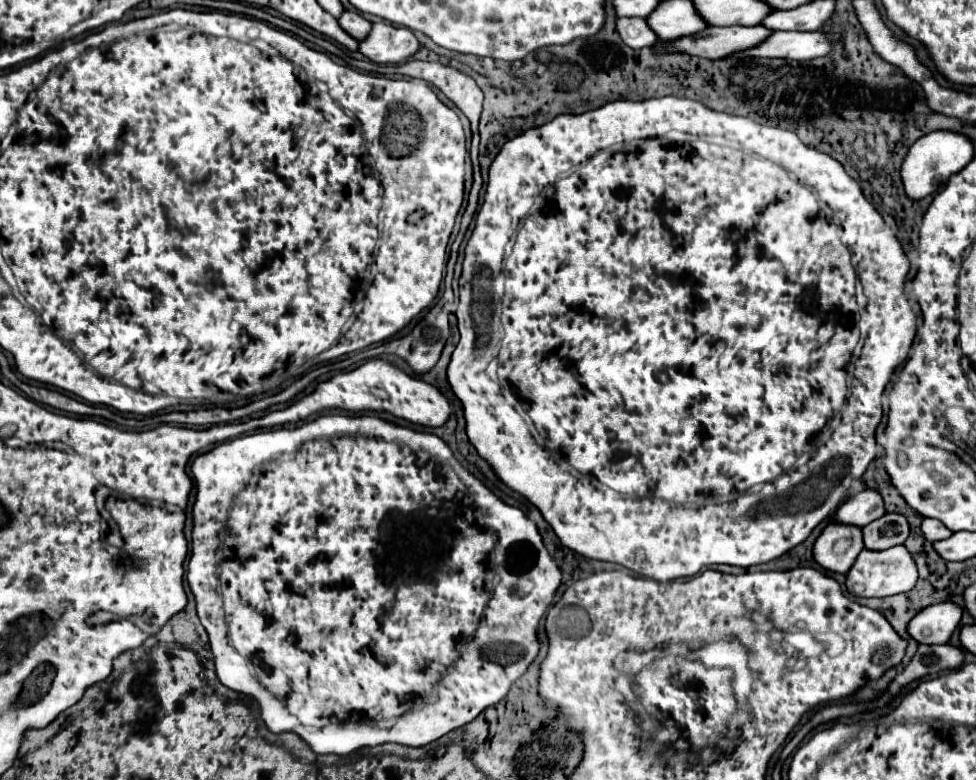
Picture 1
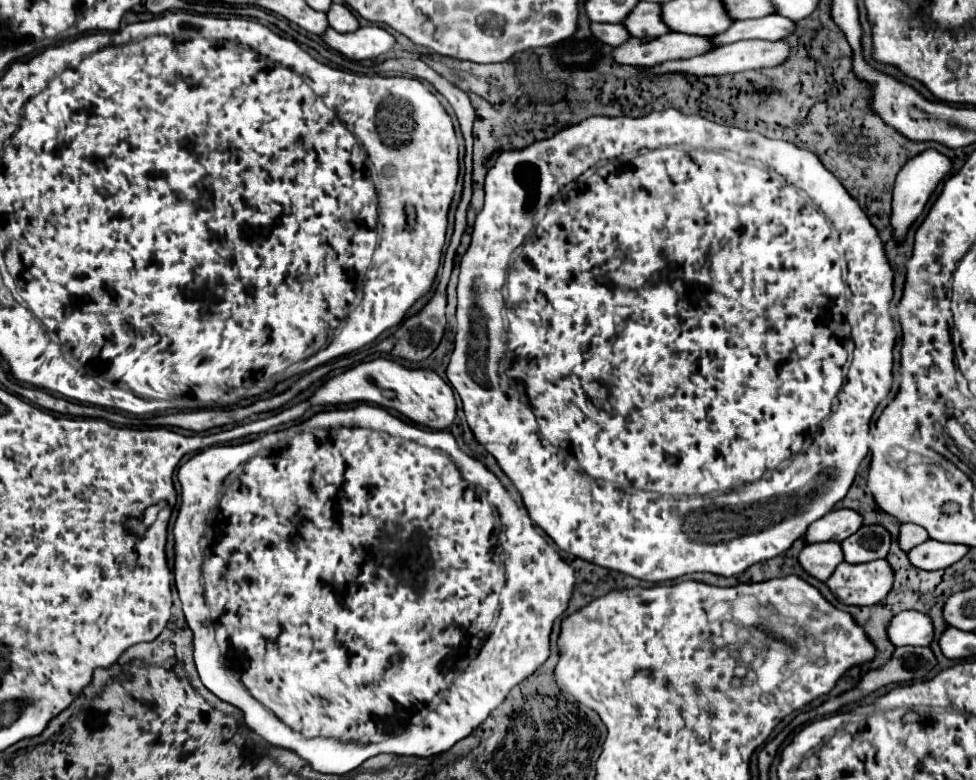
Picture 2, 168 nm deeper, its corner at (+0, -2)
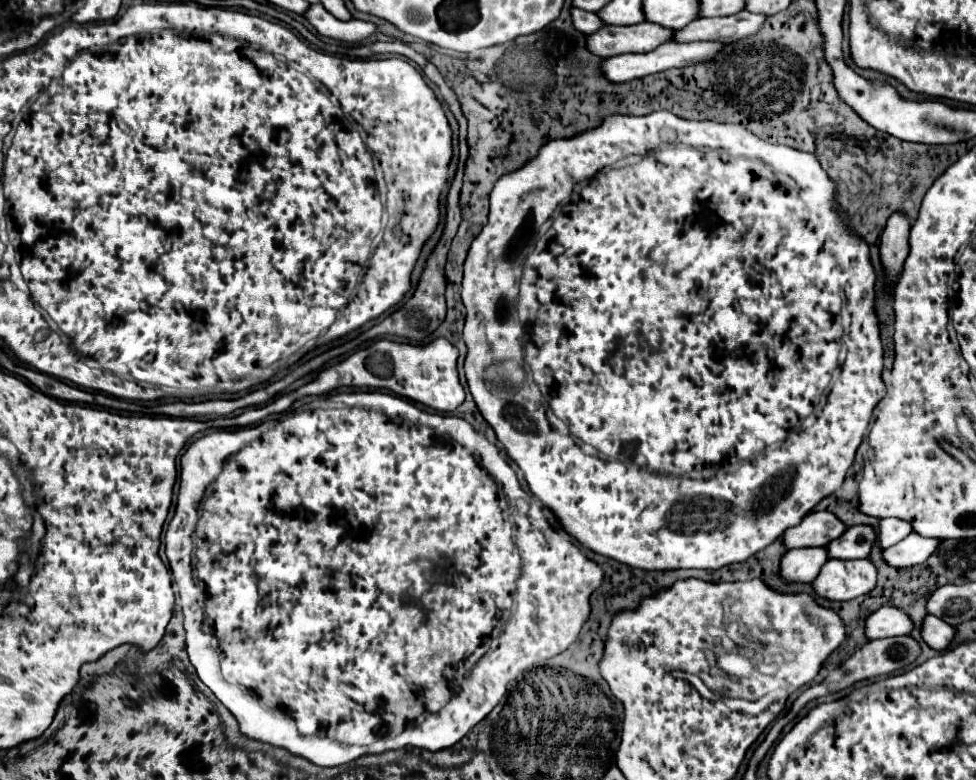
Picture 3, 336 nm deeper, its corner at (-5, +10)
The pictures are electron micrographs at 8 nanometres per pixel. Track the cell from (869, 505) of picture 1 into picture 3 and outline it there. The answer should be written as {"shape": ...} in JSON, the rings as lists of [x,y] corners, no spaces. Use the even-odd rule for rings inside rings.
{"shape":[[[820,511],[806,515],[796,527],[784,531],[782,543],[788,551],[802,547],[824,547],[830,541],[838,539],[844,531],[846,527],[836,515],[828,511]]]}

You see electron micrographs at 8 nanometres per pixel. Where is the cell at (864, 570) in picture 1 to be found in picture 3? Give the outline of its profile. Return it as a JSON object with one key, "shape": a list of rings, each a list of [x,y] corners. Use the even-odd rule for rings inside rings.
{"shape":[[[830,559],[812,581],[818,597],[828,601],[850,601],[866,595],[876,585],[876,567],[868,559],[838,561]]]}

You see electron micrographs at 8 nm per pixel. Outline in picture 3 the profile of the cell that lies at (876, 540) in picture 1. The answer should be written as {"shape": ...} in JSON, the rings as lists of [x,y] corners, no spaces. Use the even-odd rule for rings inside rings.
{"shape":[[[856,525],[846,529],[838,539],[826,545],[828,559],[866,559],[870,553],[870,547],[876,543],[876,533],[872,527]]]}

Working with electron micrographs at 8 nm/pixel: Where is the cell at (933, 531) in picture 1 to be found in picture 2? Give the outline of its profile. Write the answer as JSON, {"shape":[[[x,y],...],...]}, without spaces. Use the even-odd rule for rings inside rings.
{"shape":[[[905,523],[901,525],[901,533],[899,533],[899,545],[903,547],[903,551],[911,551],[913,547],[917,547],[919,543],[927,541],[929,535],[921,525],[915,523]]]}

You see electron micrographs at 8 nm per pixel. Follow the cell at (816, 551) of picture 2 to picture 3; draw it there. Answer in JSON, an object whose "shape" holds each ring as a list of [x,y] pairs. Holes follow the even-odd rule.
{"shape":[[[826,547],[786,551],[780,559],[780,577],[784,583],[812,583],[826,561]]]}

